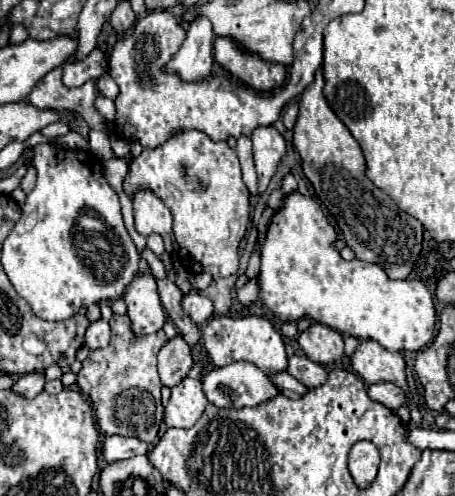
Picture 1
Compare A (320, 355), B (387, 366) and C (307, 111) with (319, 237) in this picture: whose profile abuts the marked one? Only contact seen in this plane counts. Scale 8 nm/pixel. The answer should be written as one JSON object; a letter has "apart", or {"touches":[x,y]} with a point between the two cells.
{"A":{"touches":[328,326]},"B":{"touches":[380,344]},"C":{"touches":[382,268]}}

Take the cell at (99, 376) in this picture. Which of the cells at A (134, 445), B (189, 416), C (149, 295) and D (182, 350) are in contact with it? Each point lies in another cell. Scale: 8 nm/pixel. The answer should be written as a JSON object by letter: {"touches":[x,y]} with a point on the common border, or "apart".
{"A":{"touches":[128,436]},"B":{"touches":[162,416]},"C":{"touches":[135,332]},"D":{"touches":[157,366]}}

